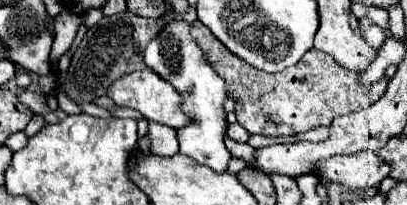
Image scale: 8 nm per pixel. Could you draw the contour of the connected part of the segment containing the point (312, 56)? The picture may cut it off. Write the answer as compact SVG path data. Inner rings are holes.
M199 21L191 27L193 41L205 51L205 59L209 65L225 79L229 87L227 97L235 99L235 115L237 123L243 125L251 135L265 135L265 137L283 137L283 135L297 135L315 127L329 127L335 117L341 117L351 111L361 111L367 105L375 103L387 89L387 79L379 79L371 87L359 85L359 73L343 69L335 59L323 51L311 49L303 59L287 67L281 73L265 73L259 71L245 61L231 55L221 41L213 37L213 33Z

